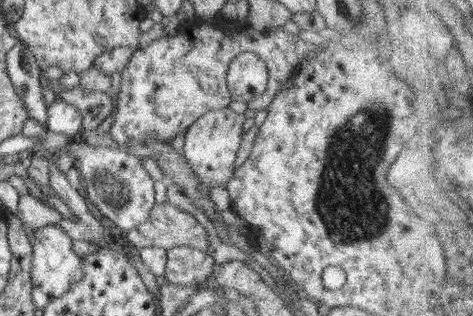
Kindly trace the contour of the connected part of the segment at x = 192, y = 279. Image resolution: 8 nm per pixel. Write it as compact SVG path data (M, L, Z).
M181 246L166 250L165 277L176 285L202 285L214 273L215 260L206 252Z

